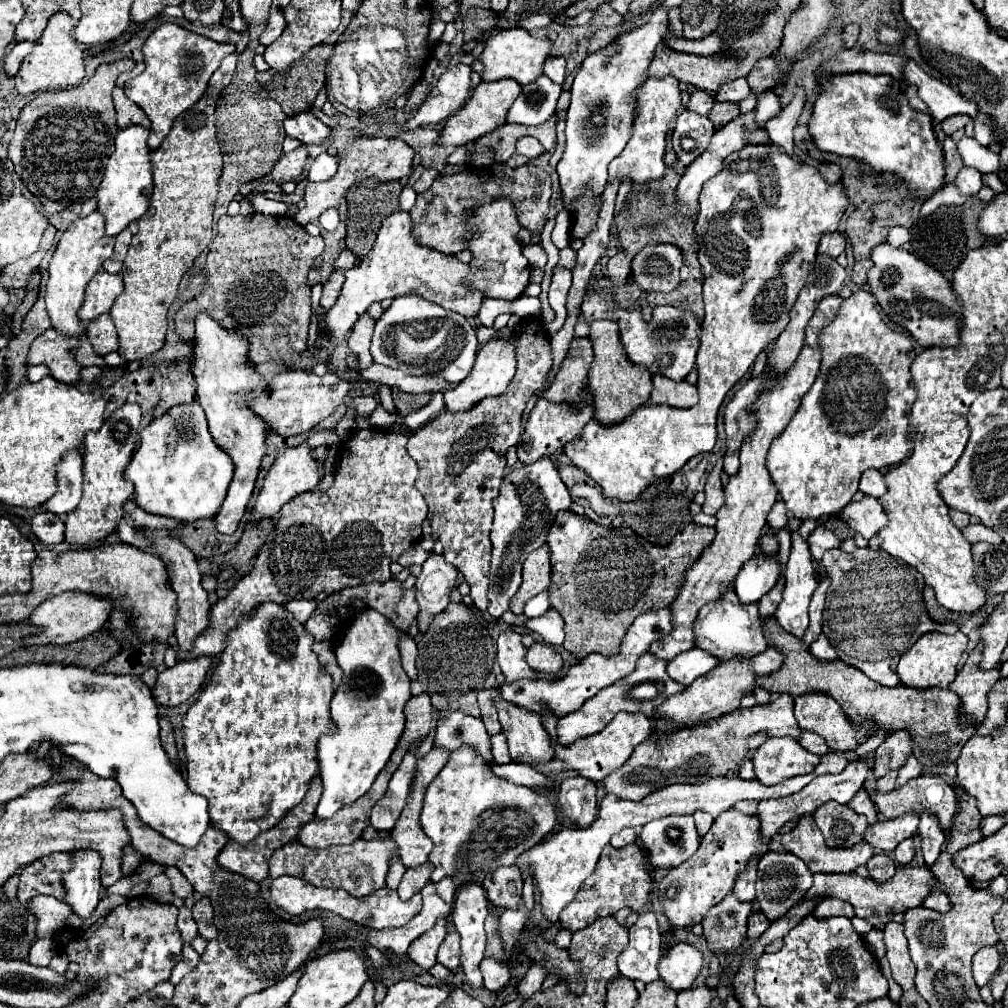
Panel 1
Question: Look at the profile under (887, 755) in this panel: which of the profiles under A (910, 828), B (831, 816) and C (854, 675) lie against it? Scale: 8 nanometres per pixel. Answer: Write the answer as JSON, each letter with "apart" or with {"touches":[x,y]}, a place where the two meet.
{"A":"apart","B":"apart","C":{"touches":[910,736]}}

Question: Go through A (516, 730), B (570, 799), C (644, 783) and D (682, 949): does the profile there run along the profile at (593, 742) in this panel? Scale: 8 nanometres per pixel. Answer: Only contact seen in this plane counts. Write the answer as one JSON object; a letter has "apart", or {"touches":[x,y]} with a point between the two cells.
{"A":{"touches":[553,748]},"B":{"touches":[587,778]},"C":{"touches":[626,759]},"D":"apart"}

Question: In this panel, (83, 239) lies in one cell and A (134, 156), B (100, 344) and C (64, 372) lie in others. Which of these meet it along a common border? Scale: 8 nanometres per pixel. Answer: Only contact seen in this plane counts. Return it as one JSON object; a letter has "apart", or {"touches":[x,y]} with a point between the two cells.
{"A":{"touches":[104,223]},"B":{"touches":[90,342]},"C":{"touches":[78,345]}}

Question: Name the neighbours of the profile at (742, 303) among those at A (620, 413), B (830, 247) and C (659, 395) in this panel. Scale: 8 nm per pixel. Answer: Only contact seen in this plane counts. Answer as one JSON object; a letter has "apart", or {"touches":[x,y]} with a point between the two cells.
{"A":{"touches":[618,422]},"B":{"touches":[822,237]},"C":{"touches":[675,406]}}

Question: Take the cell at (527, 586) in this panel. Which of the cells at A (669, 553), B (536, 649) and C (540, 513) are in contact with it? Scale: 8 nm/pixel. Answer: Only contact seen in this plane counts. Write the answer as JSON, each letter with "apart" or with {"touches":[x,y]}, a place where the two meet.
{"A":{"touches":[550,564]},"B":"apart","C":{"touches":[521,573]}}

